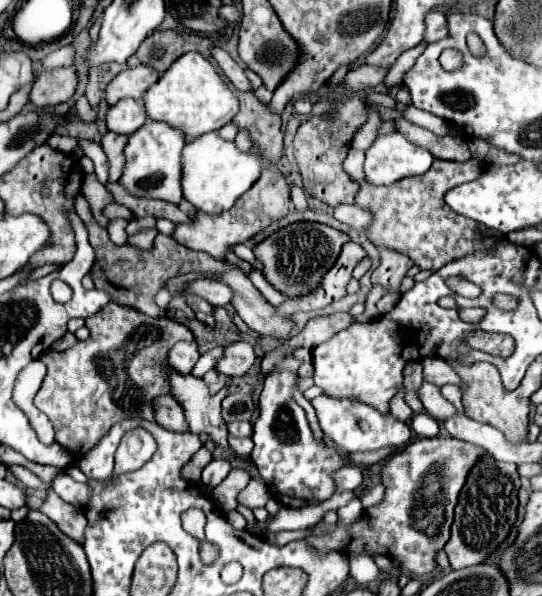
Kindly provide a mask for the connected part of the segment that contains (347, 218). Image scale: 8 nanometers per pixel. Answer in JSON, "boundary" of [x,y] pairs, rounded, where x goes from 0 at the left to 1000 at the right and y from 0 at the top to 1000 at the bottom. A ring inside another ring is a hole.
{"boundary":[[[624,344],[616,351],[616,364],[672,388],[672,381],[686,371],[686,361],[675,351],[664,351],[661,344]]]}

